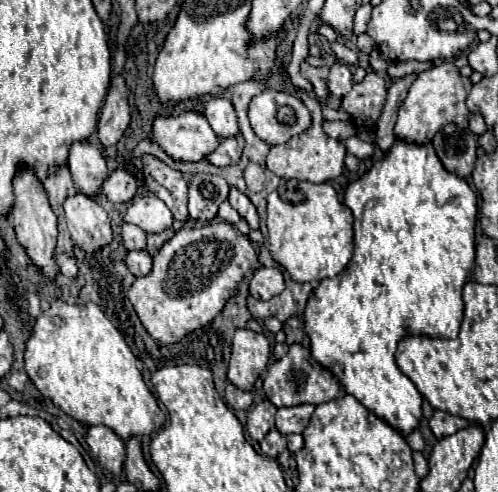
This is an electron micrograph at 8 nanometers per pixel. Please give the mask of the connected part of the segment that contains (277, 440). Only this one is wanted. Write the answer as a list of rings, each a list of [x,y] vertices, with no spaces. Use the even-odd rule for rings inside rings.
[[[272,429],[266,437],[264,437],[264,441],[260,443],[260,449],[262,449],[262,453],[264,455],[268,455],[268,457],[278,457],[284,449],[286,449],[286,437],[282,435],[282,433],[278,433],[276,429]]]

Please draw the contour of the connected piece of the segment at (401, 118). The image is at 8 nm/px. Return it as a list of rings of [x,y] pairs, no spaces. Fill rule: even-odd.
[[[448,61],[422,71],[412,83],[412,87],[408,89],[408,97],[402,101],[398,109],[398,121],[394,125],[394,135],[398,139],[404,139],[406,143],[424,145],[424,143],[430,143],[434,135],[440,131],[440,127],[448,123],[454,123],[460,129],[468,129],[468,109],[474,88],[475,85],[472,87],[470,79],[462,77],[458,73],[458,67]]]

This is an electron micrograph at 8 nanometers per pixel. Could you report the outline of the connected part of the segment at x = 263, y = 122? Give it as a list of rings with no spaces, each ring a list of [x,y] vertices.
[[[266,89],[252,97],[248,117],[254,133],[268,145],[286,143],[312,125],[306,105],[298,97],[276,89]]]

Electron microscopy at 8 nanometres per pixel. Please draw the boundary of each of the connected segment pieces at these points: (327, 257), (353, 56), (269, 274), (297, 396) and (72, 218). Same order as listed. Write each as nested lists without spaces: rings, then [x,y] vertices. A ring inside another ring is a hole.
[[[290,179],[268,195],[268,239],[272,257],[298,283],[336,277],[352,257],[352,211],[328,183]]]
[[[332,45],[334,53],[338,55],[338,59],[342,59],[348,65],[358,65],[358,53],[352,51],[348,45]]]
[[[260,267],[254,271],[254,277],[250,281],[250,295],[256,299],[272,299],[274,295],[284,291],[284,275],[280,269]]]
[[[292,345],[282,359],[278,359],[268,367],[268,373],[264,379],[264,393],[276,407],[292,407],[302,403],[320,405],[342,395],[342,387],[324,367],[320,367],[318,361],[312,361],[312,355],[306,347]]]
[[[78,193],[64,201],[64,211],[76,247],[94,253],[112,241],[110,219],[94,199]]]

